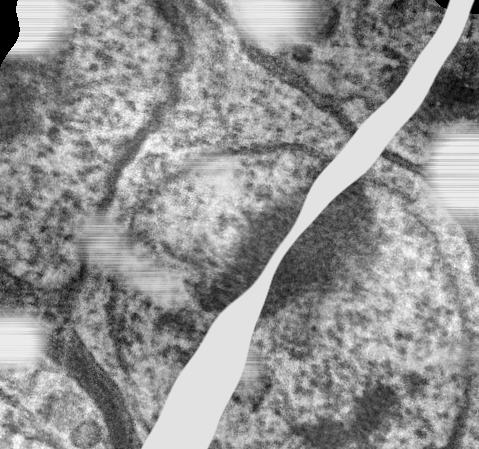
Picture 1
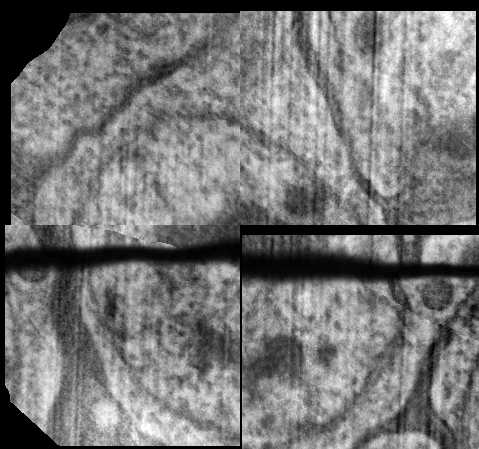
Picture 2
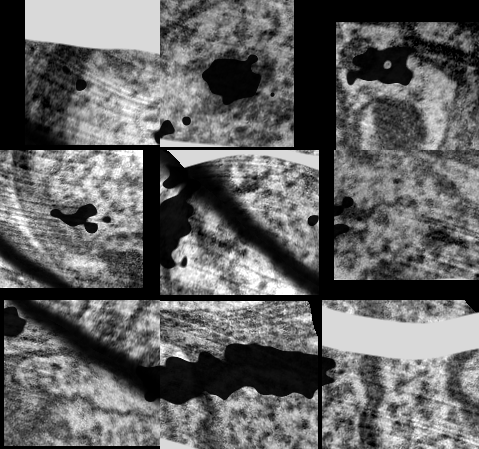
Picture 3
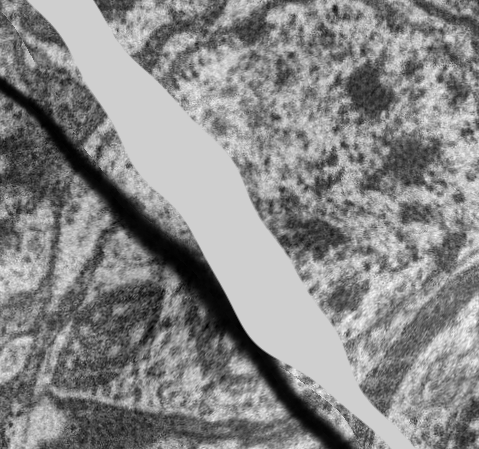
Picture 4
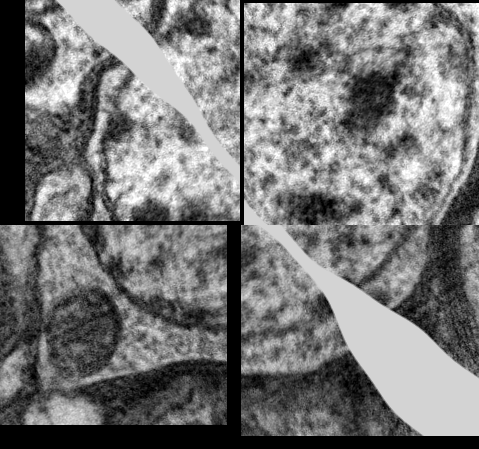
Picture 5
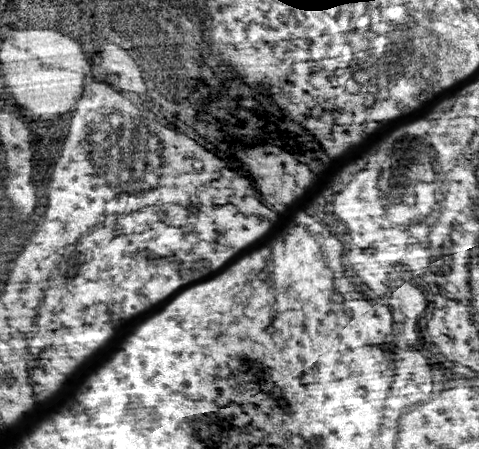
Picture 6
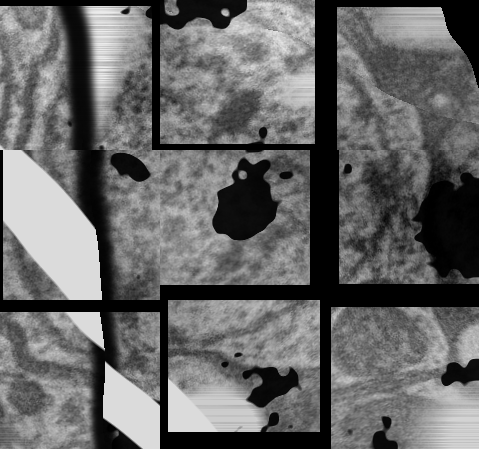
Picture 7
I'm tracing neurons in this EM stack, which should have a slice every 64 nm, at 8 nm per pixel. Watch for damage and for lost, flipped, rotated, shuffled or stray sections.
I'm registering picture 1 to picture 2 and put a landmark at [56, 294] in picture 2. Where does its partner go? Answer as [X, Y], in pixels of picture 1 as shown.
[116, 446]

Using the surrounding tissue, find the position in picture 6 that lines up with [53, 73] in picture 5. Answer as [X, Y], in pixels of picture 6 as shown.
[371, 207]

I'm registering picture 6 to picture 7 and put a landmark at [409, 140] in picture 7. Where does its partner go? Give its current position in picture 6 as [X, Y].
[12, 310]

